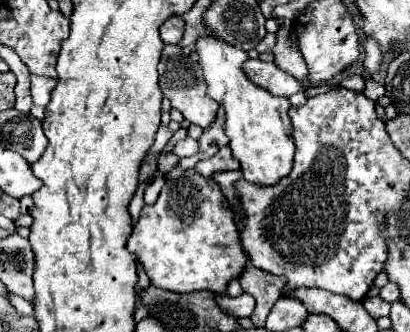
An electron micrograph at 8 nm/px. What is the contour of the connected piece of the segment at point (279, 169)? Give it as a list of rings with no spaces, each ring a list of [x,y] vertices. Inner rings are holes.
[[[207,29],[205,35],[195,41],[195,53],[199,55],[207,95],[225,109],[225,135],[229,137],[233,157],[241,163],[243,177],[257,185],[275,185],[279,179],[289,175],[295,153],[289,99],[273,97],[269,91],[251,83],[243,73],[243,63],[249,59],[247,53],[231,47]]]

